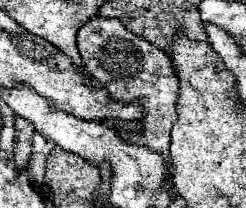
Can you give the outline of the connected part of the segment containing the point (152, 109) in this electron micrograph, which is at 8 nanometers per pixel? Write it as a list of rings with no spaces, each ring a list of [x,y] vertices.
[[[94,17],[90,19],[80,31],[78,31],[78,49],[84,61],[86,71],[110,93],[112,101],[120,103],[142,103],[142,119],[138,121],[142,129],[138,133],[130,131],[118,131],[116,135],[130,143],[130,145],[144,145],[152,149],[154,153],[160,153],[164,157],[166,175],[164,175],[164,191],[172,189],[172,157],[170,157],[170,131],[178,121],[176,103],[178,103],[178,77],[172,69],[172,61],[168,55],[144,41],[142,37],[128,31],[122,21],[118,19],[106,19],[106,17]]]

